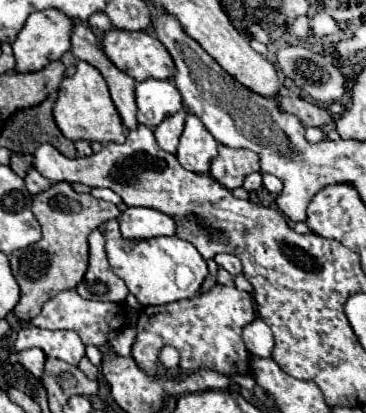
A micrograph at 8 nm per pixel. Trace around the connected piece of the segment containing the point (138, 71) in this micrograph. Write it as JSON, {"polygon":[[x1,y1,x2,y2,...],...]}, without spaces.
{"polygon":[[110,29,100,37,100,45,104,55,126,75,130,75,136,81,146,79,170,79,174,75,174,61,166,47,156,39,150,37,146,31,118,31]]}

